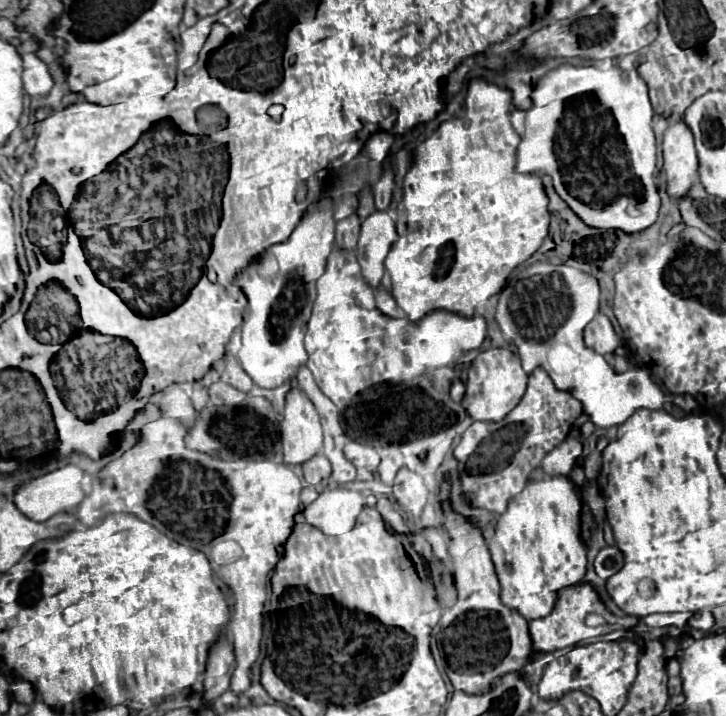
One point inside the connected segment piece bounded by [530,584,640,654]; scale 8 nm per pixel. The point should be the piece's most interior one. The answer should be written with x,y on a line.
566,626

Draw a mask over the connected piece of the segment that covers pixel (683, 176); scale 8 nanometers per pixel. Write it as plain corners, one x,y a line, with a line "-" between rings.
684,120
674,122
664,132
664,176
668,180
668,192
674,198
688,192
688,186
698,178
698,158
694,148
692,130

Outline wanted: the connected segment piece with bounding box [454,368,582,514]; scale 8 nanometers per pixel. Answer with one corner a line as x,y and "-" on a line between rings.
542,368
528,376
528,390
520,404
500,422
472,422
454,448
458,460
458,476
462,494
472,508
484,508
504,514
508,500
524,490
528,476
542,464
542,458
568,436
568,426
574,426
582,414
582,404
568,392
554,388
552,380

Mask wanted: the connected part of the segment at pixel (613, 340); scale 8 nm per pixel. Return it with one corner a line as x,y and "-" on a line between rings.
598,314
584,330
584,342
588,348
596,350
598,354
608,354
618,348
618,336
614,332
612,322
608,316

